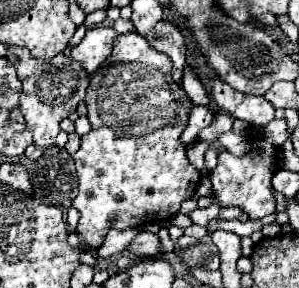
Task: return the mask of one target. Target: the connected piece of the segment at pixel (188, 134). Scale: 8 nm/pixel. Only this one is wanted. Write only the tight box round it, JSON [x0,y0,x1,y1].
[180,106,214,146]

